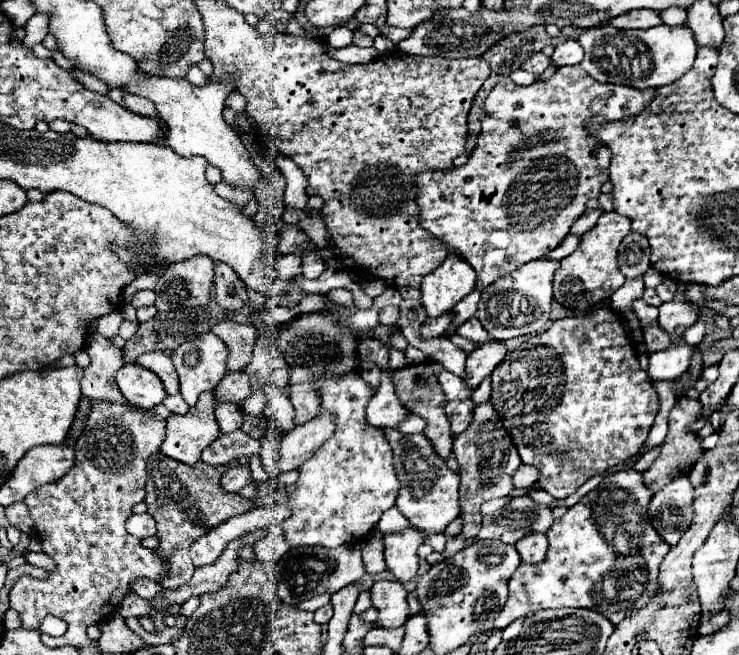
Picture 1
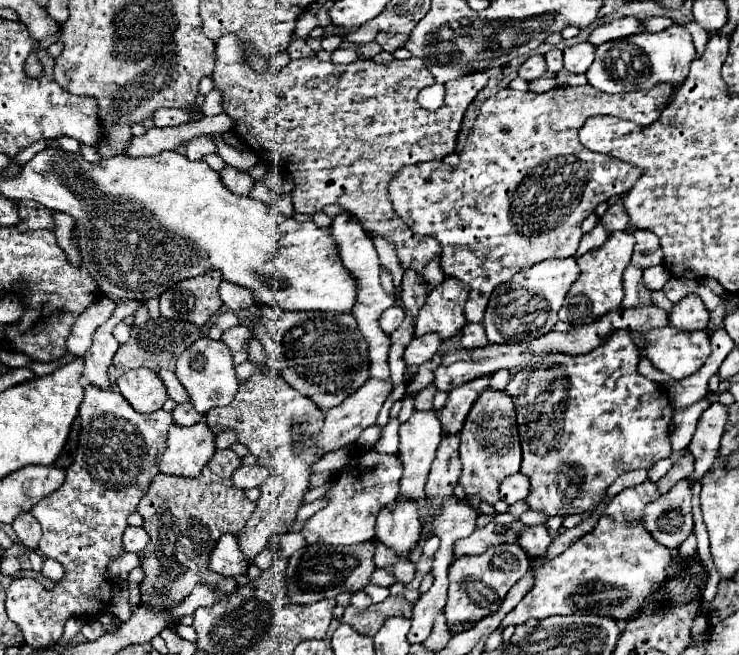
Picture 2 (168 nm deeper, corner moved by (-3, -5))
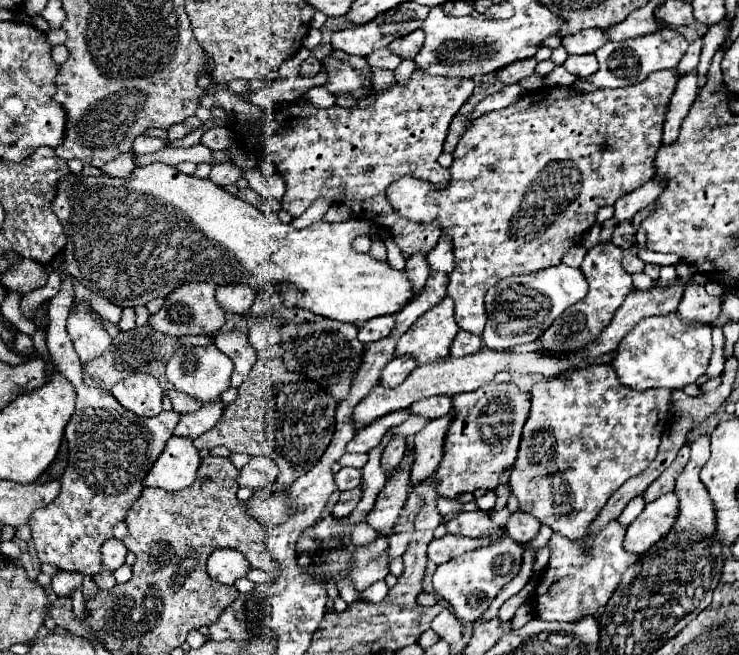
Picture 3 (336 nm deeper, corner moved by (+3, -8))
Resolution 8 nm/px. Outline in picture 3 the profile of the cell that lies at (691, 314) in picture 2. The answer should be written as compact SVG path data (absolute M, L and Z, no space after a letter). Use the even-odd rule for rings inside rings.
M690 282L684 290L684 298L678 306L678 314L686 322L698 320L698 322L712 324L720 316L720 306L722 306L722 296L712 298L706 294L704 286Z

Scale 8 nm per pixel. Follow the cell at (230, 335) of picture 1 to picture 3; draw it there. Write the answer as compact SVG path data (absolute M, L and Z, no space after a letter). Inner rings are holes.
M232 330L232 332L220 332L214 338L214 344L218 346L220 352L224 352L232 362L234 362L234 372L232 372L232 386L238 388L248 372L252 370L254 362L256 362L256 352L248 342L246 332L240 330Z

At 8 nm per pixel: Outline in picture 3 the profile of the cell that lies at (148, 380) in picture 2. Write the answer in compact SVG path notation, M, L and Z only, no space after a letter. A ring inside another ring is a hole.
M130 374L114 384L112 396L138 416L158 416L162 412L162 388L152 374Z

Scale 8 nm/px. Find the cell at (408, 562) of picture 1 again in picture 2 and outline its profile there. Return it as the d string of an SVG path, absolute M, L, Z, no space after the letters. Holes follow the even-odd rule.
M402 499L390 503L378 513L376 521L376 539L390 547L398 557L408 557L422 541L422 521L418 519L416 503L402 503Z

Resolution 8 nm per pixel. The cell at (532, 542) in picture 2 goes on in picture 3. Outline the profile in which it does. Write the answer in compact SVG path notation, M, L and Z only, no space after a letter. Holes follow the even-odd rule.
M522 510L512 512L506 522L506 534L518 544L530 542L538 534L538 530L540 530L540 522L532 514L526 514Z

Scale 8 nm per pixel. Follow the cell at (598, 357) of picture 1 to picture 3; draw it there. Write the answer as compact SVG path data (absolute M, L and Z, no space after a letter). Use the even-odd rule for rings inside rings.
M598 364L598 366L590 366L584 370L576 370L568 376L558 376L558 378L544 378L540 380L534 388L532 388L532 410L530 410L530 418L524 424L524 432L522 432L522 442L520 442L520 452L518 458L514 462L514 472L510 478L510 490L512 494L520 500L520 510L534 514L542 524L550 526L552 530L560 532L562 536L566 536L568 540L584 540L588 538L588 530L590 524L596 520L596 516L600 514L600 510L604 508L604 504L608 502L608 498L632 476L640 474L642 470L648 468L648 464L656 458L658 454L658 446L660 446L660 436L664 432L664 426L668 422L668 412L670 412L670 390L646 390L644 394L640 394L638 390L628 390L624 386L620 386L616 372L612 370L610 364Z

